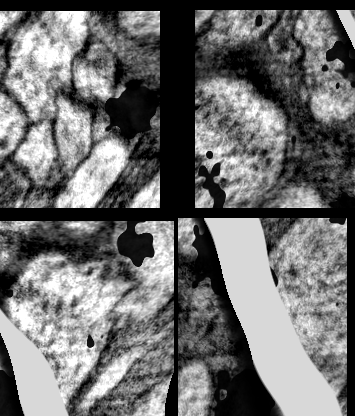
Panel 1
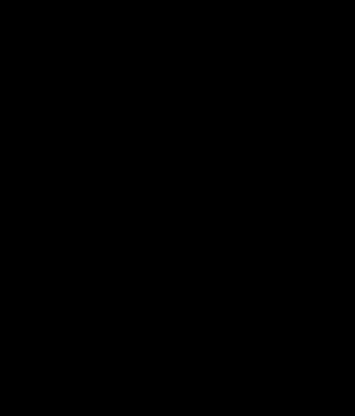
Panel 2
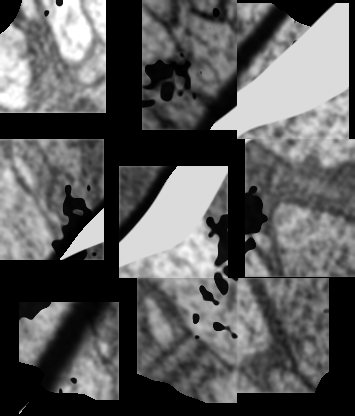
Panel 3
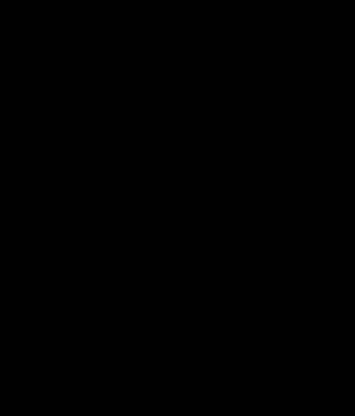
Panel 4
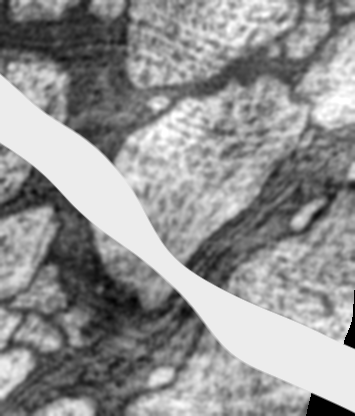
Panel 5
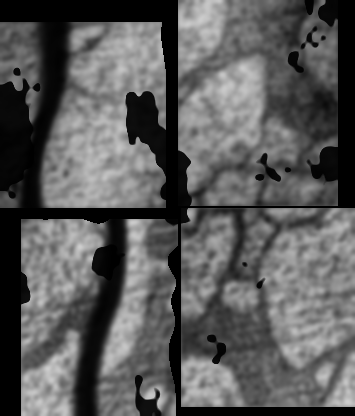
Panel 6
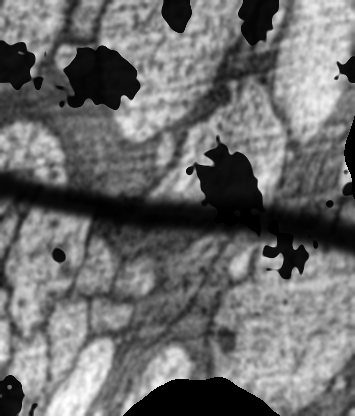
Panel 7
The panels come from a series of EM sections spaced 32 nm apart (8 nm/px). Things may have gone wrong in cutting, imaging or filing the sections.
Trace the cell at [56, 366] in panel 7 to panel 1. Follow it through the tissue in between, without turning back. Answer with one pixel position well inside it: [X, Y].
[73, 133]

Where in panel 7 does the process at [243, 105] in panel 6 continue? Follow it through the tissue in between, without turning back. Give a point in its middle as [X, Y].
[52, 240]

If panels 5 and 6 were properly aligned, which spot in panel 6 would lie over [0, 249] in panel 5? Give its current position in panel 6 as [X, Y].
[213, 105]

